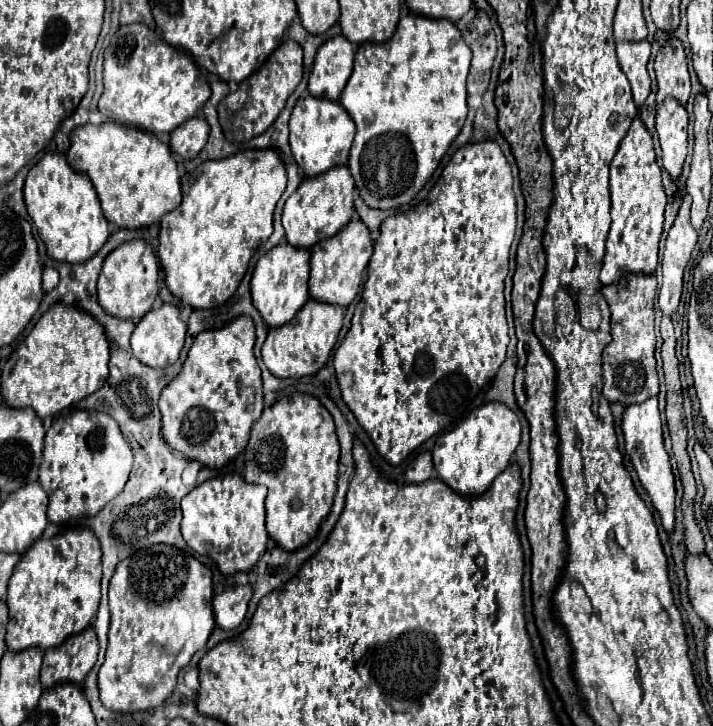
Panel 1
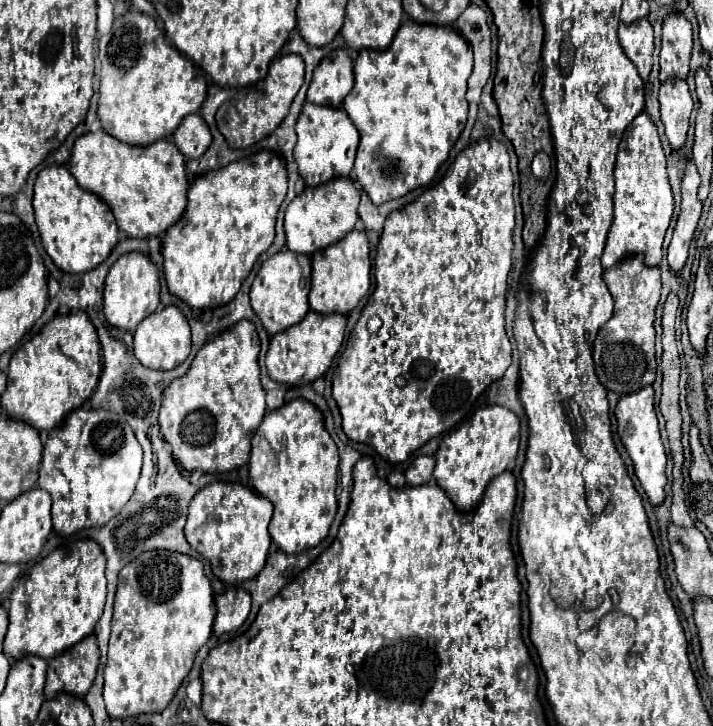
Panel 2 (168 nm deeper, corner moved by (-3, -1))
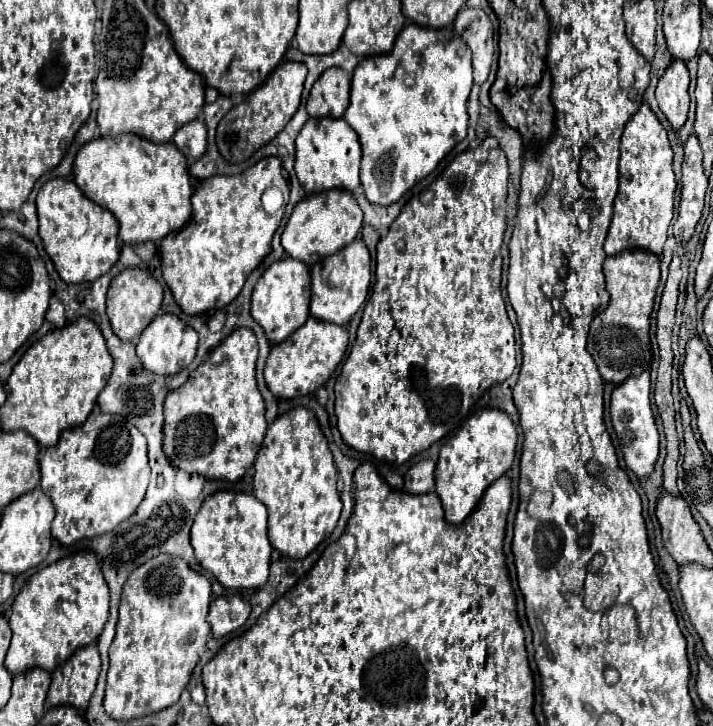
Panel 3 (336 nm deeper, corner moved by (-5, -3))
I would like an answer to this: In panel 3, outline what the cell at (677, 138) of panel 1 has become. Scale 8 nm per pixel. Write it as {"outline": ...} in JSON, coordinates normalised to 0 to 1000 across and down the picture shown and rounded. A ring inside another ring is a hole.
{"outline":[[[942,83],[942,88],[928,102],[920,118],[920,138],[926,152],[934,157],[937,168],[945,179],[957,176],[965,157],[965,94],[957,83]]]}

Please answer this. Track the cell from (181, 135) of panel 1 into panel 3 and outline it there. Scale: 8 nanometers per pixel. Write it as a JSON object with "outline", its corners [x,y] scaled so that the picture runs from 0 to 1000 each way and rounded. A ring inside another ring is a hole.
{"outline":[[[283,163],[269,165],[266,171],[258,171],[247,187],[244,198],[261,218],[281,218],[289,209],[289,171]]]}

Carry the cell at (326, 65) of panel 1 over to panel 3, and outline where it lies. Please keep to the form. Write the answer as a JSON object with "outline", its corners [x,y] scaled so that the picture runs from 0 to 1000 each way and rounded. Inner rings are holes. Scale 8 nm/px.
{"outline":[[[460,94],[432,132],[435,163],[477,163],[488,149],[491,105],[480,94]]]}

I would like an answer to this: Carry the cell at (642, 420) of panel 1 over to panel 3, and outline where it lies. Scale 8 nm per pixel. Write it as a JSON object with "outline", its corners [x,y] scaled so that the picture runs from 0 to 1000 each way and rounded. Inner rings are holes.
{"outline":[[[900,512],[898,518],[884,518],[884,523],[875,523],[872,529],[861,534],[858,551],[856,551],[856,579],[870,606],[878,642],[898,658],[914,653],[917,636],[923,631],[923,592],[917,584],[914,562],[912,562],[912,515],[909,512]]]}

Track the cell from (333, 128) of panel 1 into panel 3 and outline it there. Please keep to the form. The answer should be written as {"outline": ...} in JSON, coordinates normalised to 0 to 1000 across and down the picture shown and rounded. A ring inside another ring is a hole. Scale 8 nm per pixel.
{"outline":[[[435,163],[415,190],[415,226],[418,251],[429,267],[446,267],[463,259],[494,264],[505,248],[505,196],[502,185],[485,171],[482,163]]]}

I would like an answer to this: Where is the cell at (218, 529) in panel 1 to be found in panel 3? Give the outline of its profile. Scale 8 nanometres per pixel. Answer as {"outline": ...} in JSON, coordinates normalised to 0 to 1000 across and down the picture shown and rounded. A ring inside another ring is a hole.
{"outline":[[[303,678],[292,683],[278,702],[269,725],[269,755],[272,766],[286,785],[300,791],[300,796],[323,813],[367,810],[376,799],[376,780],[381,766],[381,752],[373,736],[376,702],[353,680],[331,678]]]}

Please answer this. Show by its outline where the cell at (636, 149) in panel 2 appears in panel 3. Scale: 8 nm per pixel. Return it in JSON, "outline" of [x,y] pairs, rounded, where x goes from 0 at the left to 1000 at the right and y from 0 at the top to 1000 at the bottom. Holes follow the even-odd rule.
{"outline":[[[900,143],[895,154],[878,168],[870,193],[870,262],[861,273],[861,295],[847,344],[853,353],[881,342],[903,342],[917,350],[928,350],[934,333],[934,317],[942,303],[948,245],[942,237],[942,204],[937,182],[920,163],[920,157]]]}

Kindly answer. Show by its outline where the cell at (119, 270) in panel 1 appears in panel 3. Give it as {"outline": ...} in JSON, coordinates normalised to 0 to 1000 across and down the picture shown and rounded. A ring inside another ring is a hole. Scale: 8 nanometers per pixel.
{"outline":[[[177,369],[154,391],[149,408],[149,433],[157,446],[157,457],[168,468],[191,468],[199,455],[219,438],[227,421],[227,394],[205,369]]]}

